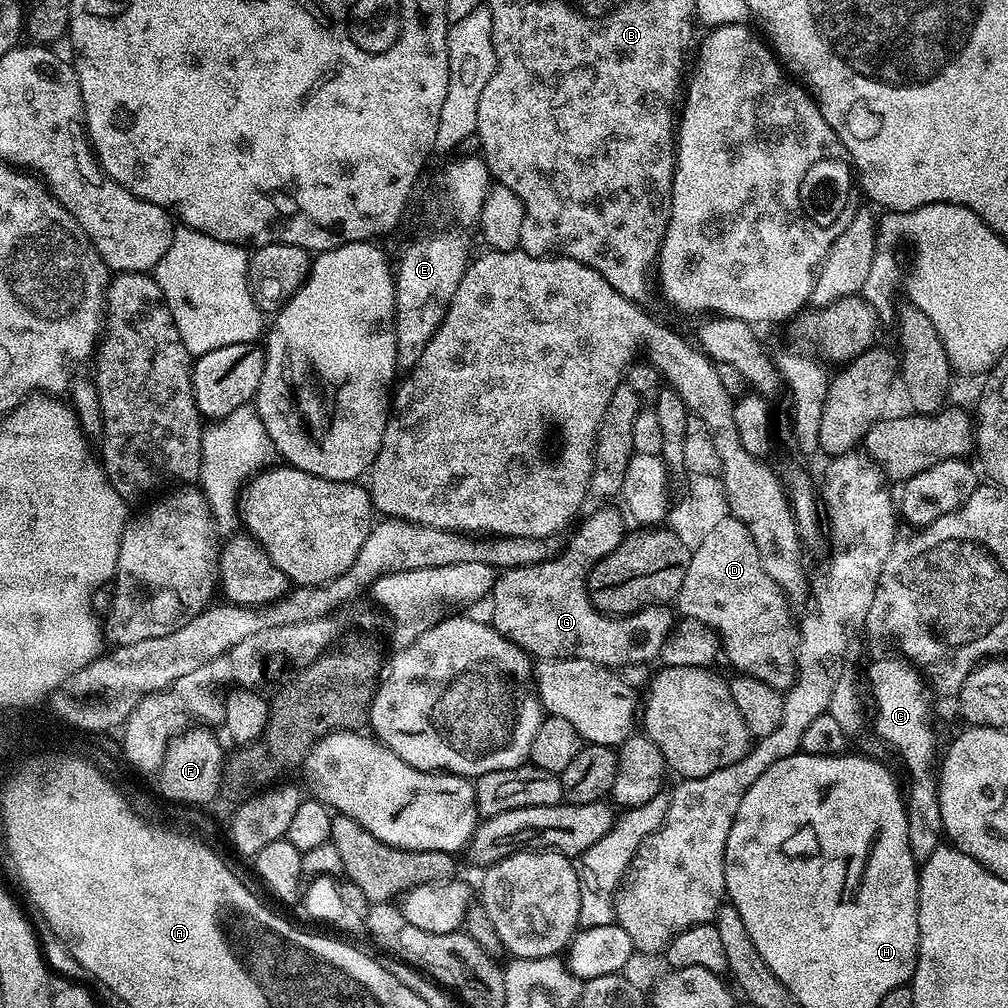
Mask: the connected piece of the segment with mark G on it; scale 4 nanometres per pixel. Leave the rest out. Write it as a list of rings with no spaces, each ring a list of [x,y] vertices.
[[[619,507],[617,508],[600,508],[597,512],[590,513],[588,517],[585,515],[575,525],[576,533],[569,538],[568,545],[557,556],[549,555],[538,564],[503,569],[497,575],[496,585],[492,587],[490,593],[492,627],[536,660],[577,656],[613,670],[619,669],[621,667],[619,664],[636,664],[639,660],[655,661],[662,650],[662,642],[666,642],[674,623],[674,612],[671,607],[653,606],[643,608],[635,616],[613,618],[598,611],[588,597],[588,575],[592,573],[592,567],[602,558],[606,558],[606,554],[613,552],[626,535],[626,527],[624,528],[626,516]]]

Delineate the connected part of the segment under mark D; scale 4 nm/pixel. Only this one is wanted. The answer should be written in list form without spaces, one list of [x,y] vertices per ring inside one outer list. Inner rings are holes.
[[[728,515],[714,530],[707,535],[702,546],[692,550],[690,570],[686,570],[686,578],[682,581],[682,590],[674,601],[680,607],[679,615],[689,620],[697,620],[716,633],[722,656],[736,667],[741,676],[758,678],[766,682],[766,686],[786,690],[796,680],[796,655],[800,649],[800,630],[797,617],[792,617],[788,609],[789,597],[766,574],[762,566],[762,558],[758,556],[758,546],[754,546],[754,538],[750,538],[750,530],[742,526],[732,515]]]

